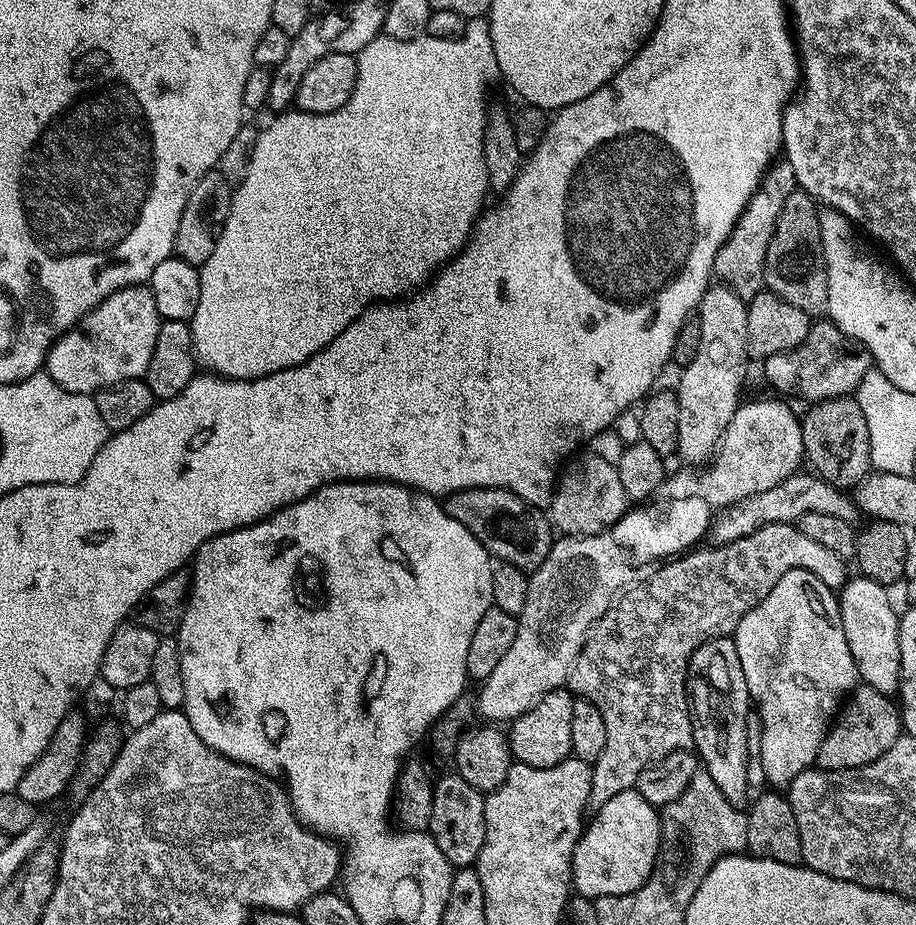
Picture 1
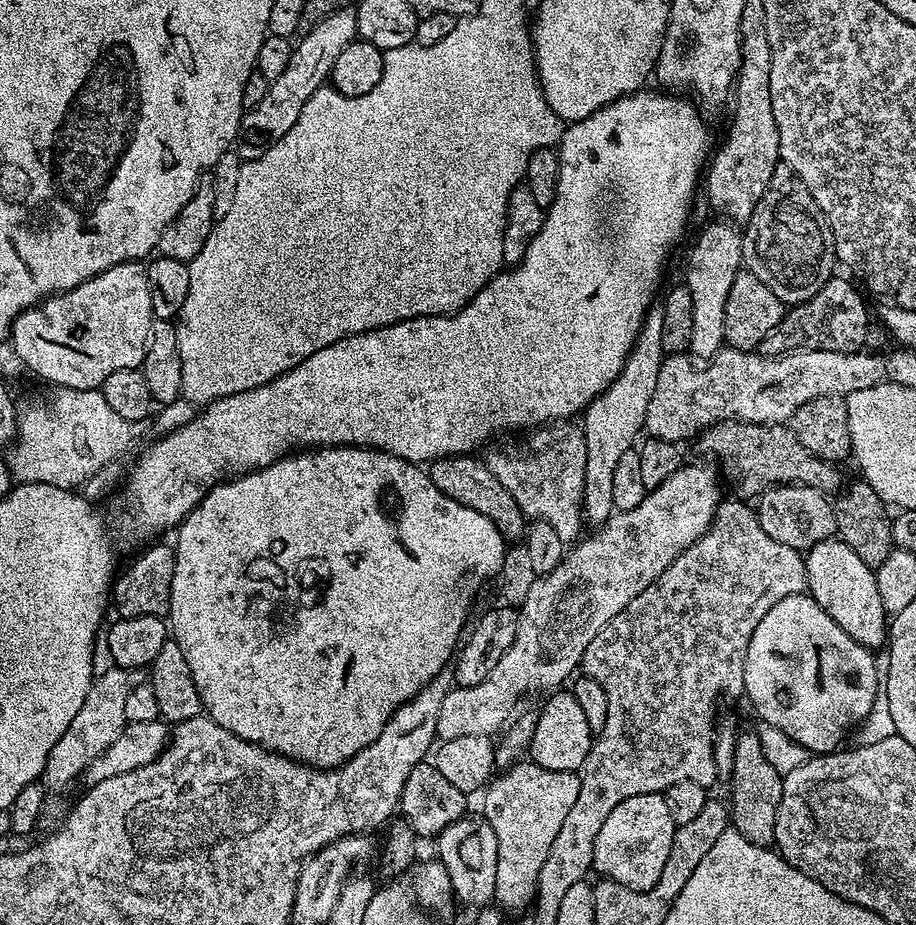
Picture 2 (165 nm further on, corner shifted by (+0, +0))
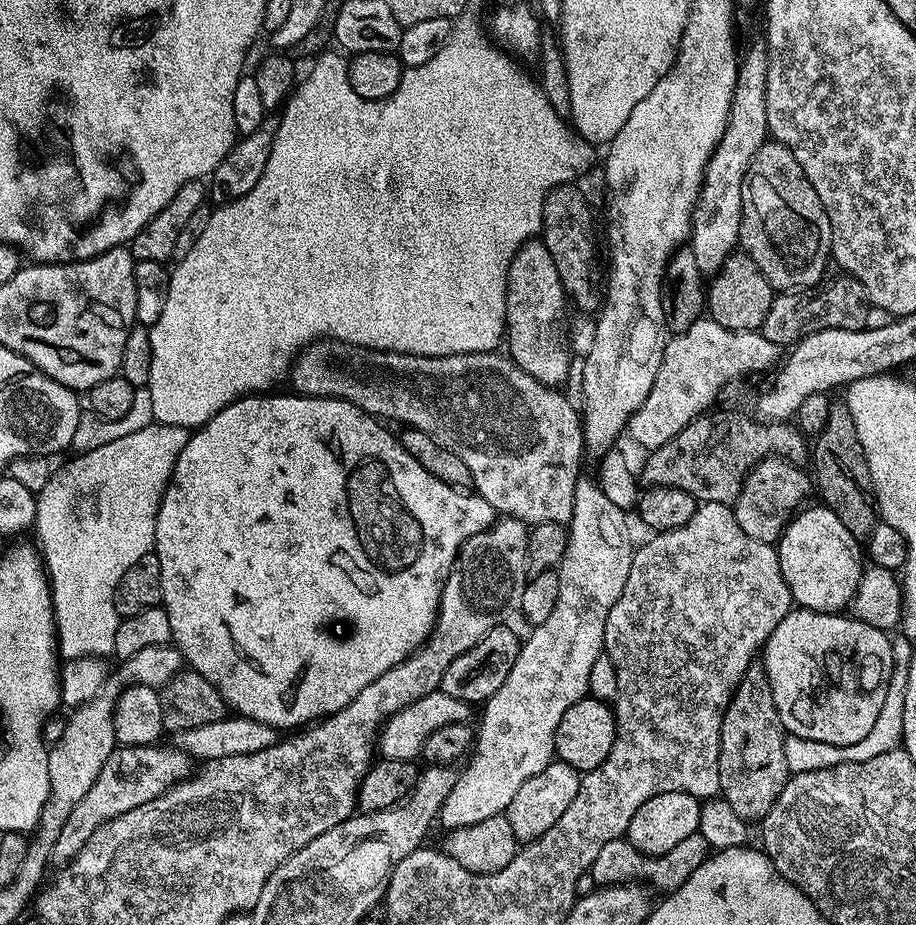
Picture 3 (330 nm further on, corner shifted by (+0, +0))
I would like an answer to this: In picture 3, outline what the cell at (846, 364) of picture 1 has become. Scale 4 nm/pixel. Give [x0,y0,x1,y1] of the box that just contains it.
[758,274,870,346]

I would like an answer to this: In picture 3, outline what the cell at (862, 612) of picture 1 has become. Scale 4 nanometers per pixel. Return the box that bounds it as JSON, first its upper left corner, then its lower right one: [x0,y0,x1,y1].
[775,506,862,614]

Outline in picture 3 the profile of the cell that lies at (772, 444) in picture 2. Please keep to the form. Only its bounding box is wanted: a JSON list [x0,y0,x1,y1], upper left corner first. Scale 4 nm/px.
[638,412,810,505]

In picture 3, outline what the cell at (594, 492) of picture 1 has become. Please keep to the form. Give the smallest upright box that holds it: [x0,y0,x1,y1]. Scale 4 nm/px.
[290,338,586,526]

